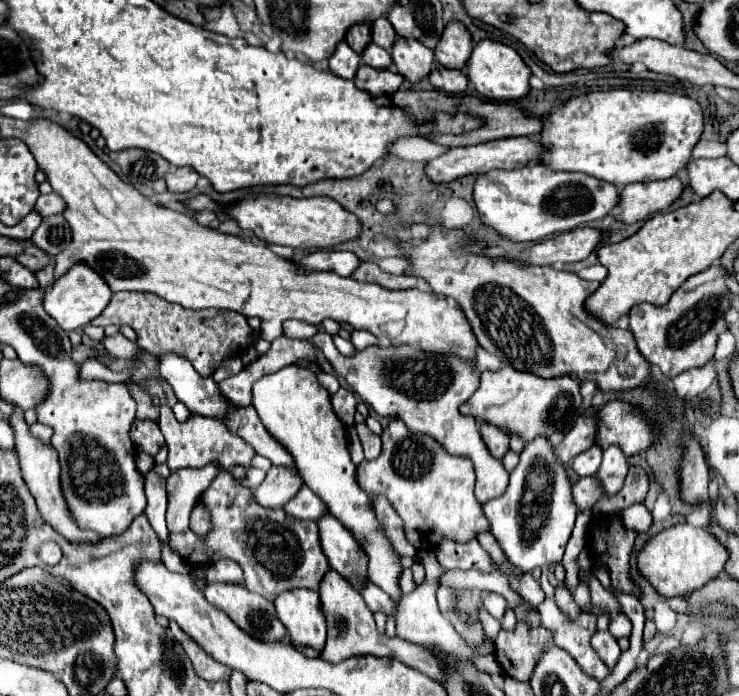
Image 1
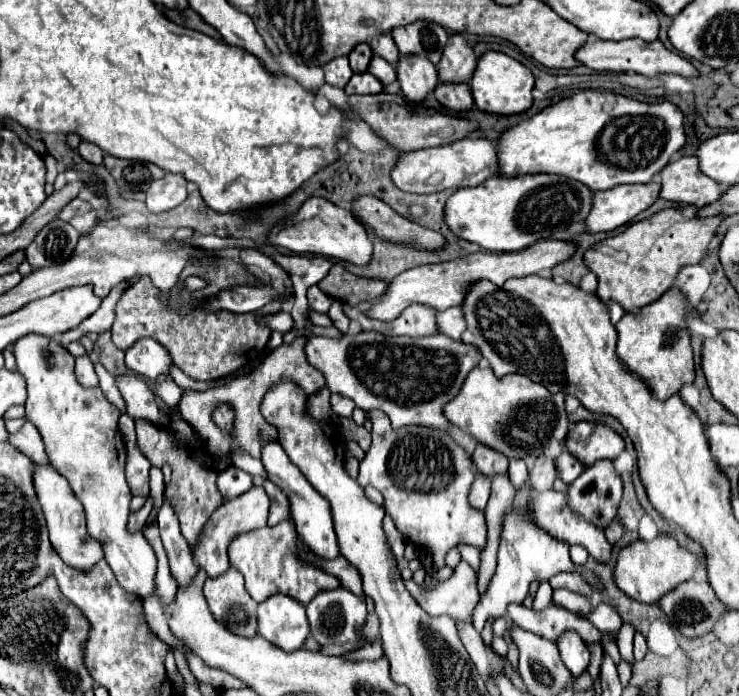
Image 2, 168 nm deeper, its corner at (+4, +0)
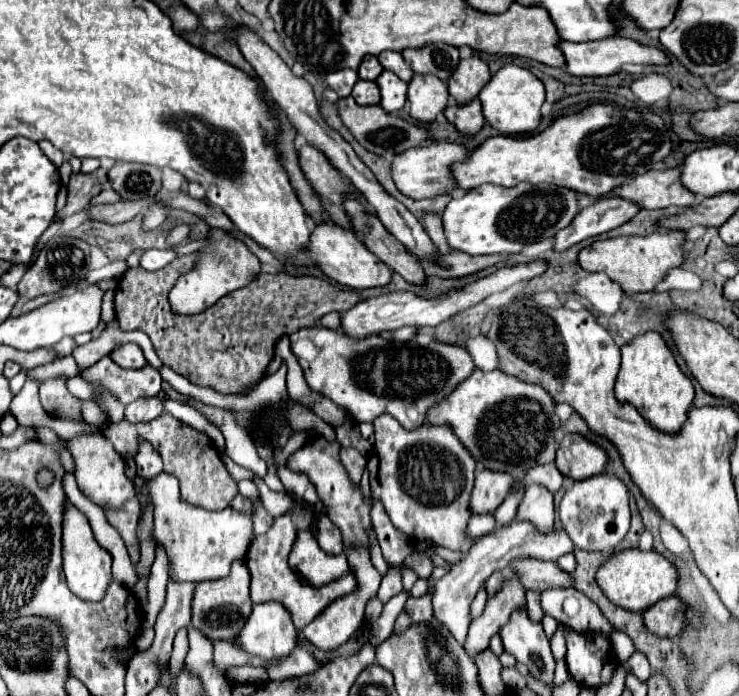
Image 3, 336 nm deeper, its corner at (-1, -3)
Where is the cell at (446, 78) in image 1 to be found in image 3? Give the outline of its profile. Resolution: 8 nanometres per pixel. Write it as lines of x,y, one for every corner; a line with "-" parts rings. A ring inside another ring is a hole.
472,100
466,106
458,106
458,104
448,104
446,108
446,118
450,124
456,126
458,132
462,134
478,134
480,128
484,126
484,116
482,116
482,106
478,100

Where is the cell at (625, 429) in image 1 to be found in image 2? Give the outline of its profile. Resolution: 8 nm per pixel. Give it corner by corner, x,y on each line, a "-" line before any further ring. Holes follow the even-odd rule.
579,421
567,433
567,449
589,467
599,459
617,459
625,441
609,425

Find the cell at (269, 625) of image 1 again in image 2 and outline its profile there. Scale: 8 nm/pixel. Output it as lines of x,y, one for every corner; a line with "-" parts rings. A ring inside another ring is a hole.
229,569
225,575
207,579
203,587
213,617
241,637
257,635
257,603
243,585
243,575

